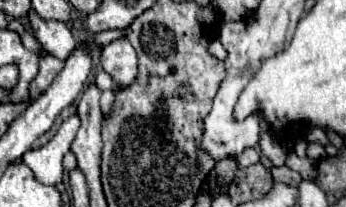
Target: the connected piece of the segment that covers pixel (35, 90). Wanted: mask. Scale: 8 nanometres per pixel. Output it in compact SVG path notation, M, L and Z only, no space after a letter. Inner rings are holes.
M36 42L36 48L30 48L30 50L34 50L38 54L38 60L40 60L40 72L30 84L30 96L38 98L52 84L56 74L64 68L64 62L54 58L54 56L42 56L42 48L38 42Z

